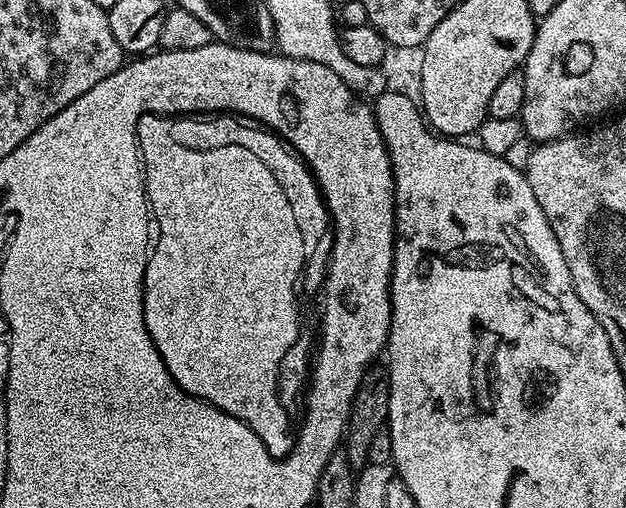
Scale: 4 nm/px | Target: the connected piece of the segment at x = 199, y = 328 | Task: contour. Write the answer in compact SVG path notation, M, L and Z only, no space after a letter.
M144 114L137 122L137 149L143 163L143 189L147 205L155 219L155 241L151 246L143 283L145 287L143 316L147 332L163 364L167 364L167 372L171 372L179 388L250 426L255 436L259 436L259 440L268 448L270 456L284 459L286 455L292 453L297 439L294 426L303 410L303 391L297 386L273 386L275 366L279 356L285 352L285 348L295 336L297 318L309 318L314 323L318 321L318 298L325 285L325 269L329 267L329 253L333 251L331 219L325 208L325 199L321 197L321 189L317 186L317 179L309 171L309 167L276 134L256 125L246 124L233 116Z

